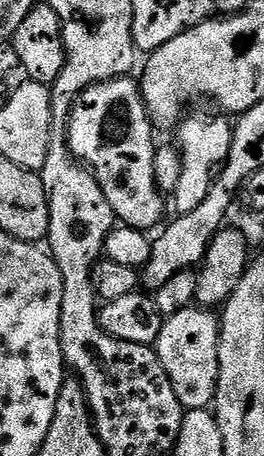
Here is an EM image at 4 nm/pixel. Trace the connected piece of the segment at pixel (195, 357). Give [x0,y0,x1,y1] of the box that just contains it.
[155,304,221,412]

